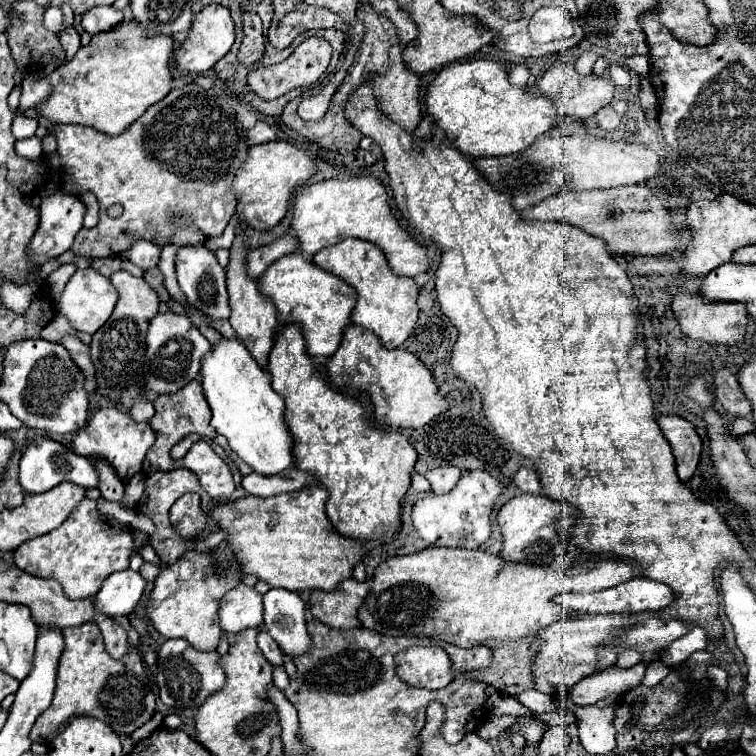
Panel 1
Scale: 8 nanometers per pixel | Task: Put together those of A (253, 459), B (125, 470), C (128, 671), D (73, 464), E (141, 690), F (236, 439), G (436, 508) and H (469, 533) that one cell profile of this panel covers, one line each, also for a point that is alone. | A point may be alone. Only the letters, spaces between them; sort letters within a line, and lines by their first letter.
A F
B
C E
D
G H

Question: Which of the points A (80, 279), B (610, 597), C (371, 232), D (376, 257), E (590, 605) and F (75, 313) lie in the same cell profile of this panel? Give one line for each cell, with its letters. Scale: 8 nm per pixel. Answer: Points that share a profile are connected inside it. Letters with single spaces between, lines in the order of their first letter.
A F
B E
C
D

